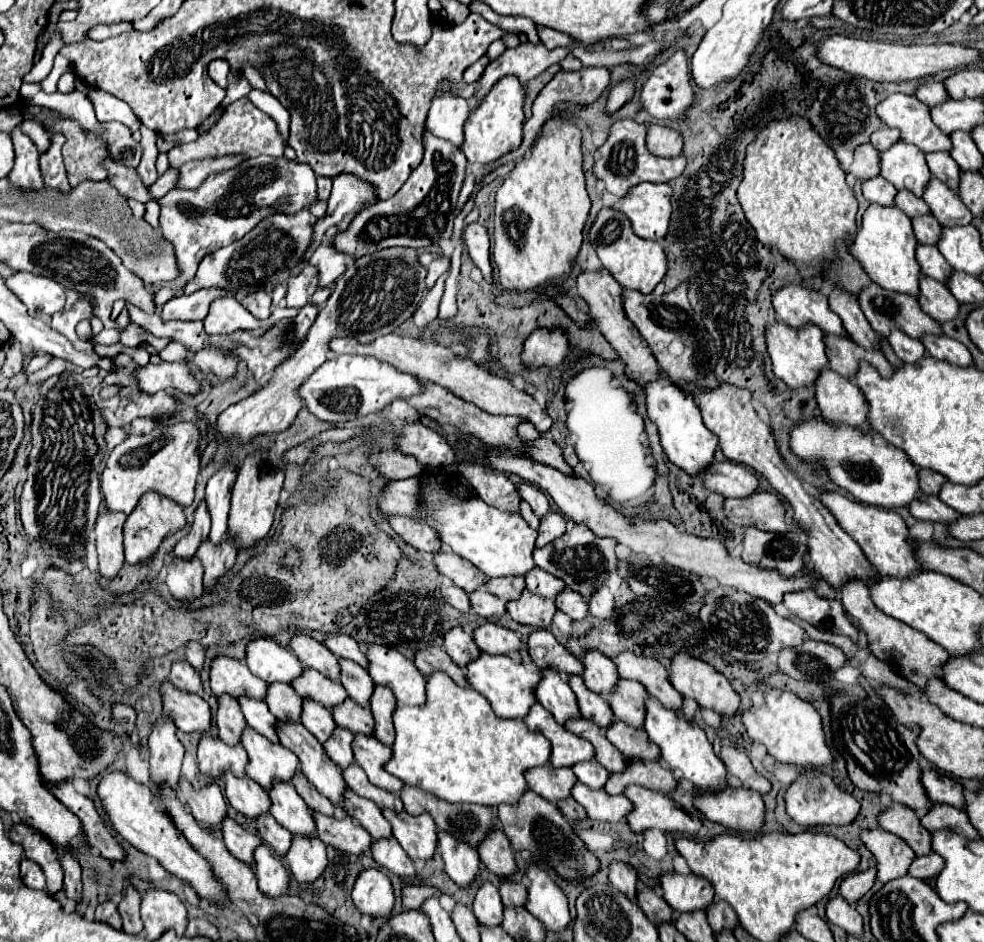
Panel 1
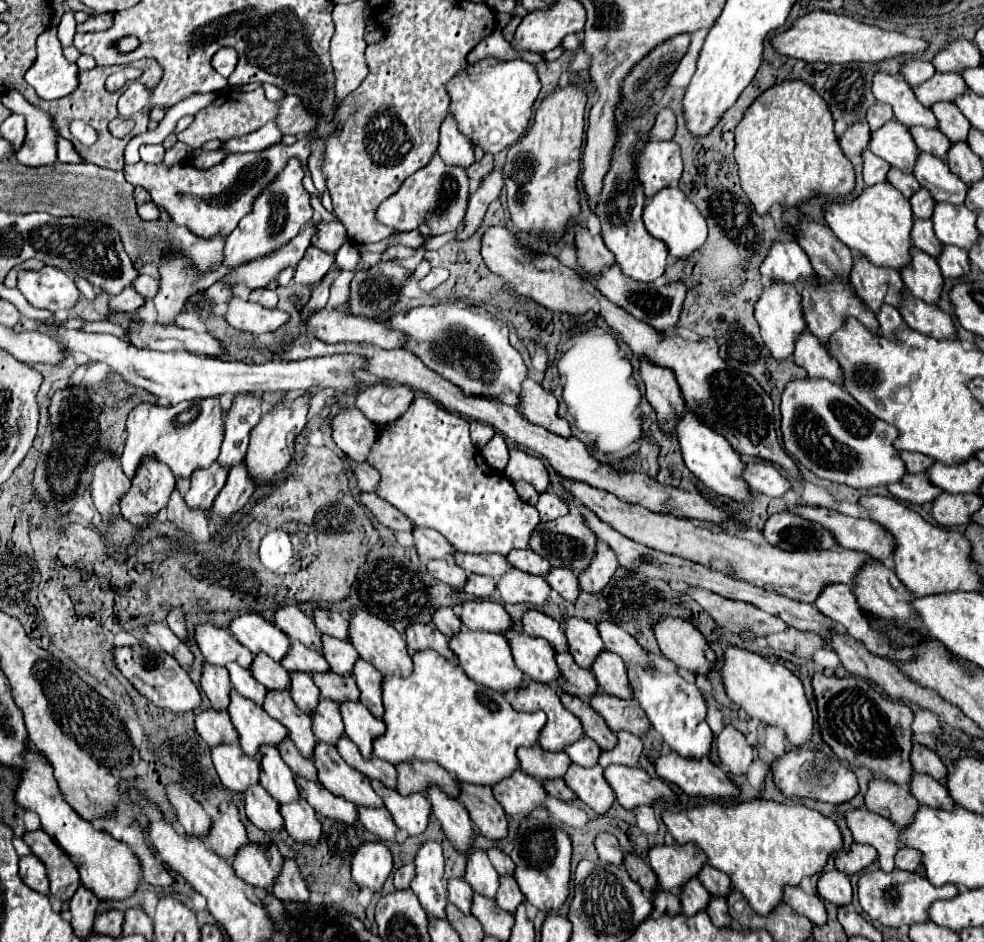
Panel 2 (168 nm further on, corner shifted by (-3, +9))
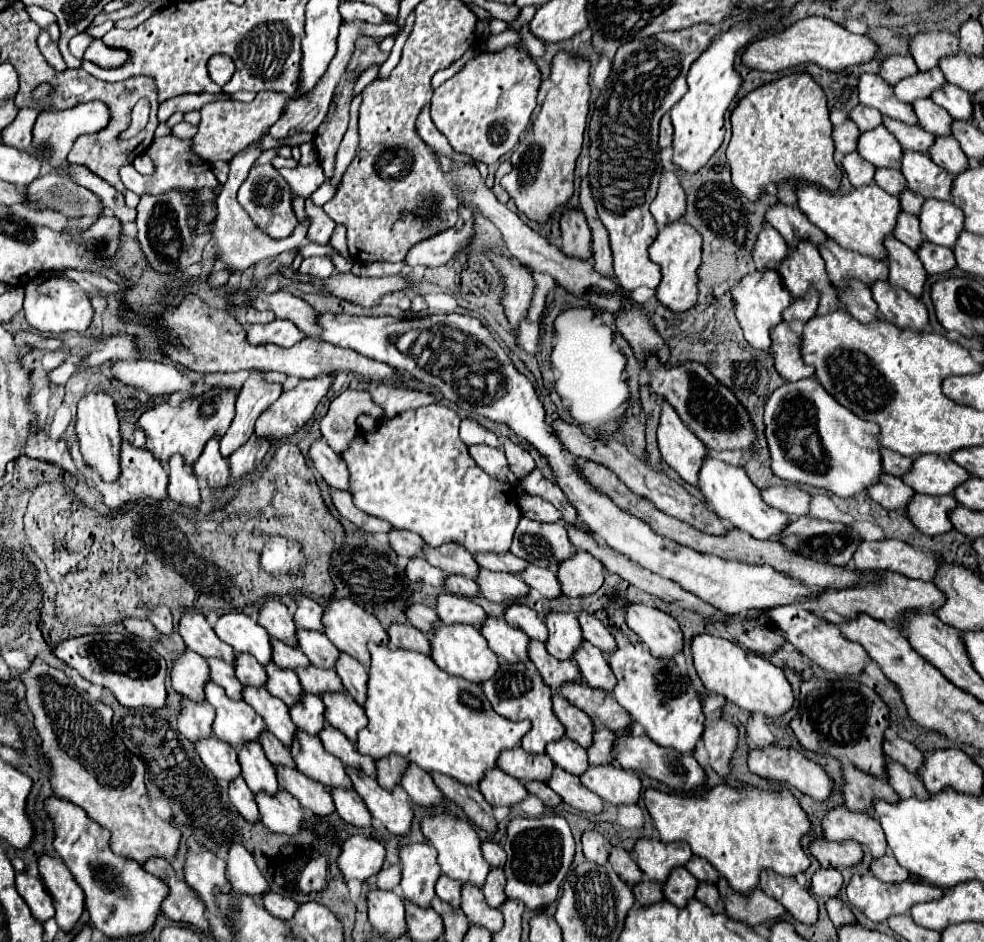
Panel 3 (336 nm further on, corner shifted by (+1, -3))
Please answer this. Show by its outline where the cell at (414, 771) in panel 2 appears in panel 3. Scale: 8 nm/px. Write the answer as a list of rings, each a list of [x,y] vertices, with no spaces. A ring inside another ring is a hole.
[[[383,757],[381,761],[377,761],[377,783],[383,789],[397,787],[407,765],[409,763],[403,757]]]

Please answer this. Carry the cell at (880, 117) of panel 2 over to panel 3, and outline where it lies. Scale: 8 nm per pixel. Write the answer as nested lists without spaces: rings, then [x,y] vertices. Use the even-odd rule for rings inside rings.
[[[857,105],[851,111],[851,119],[859,127],[859,131],[869,131],[869,129],[873,129],[873,127],[883,123],[883,115],[877,113],[877,109],[871,109],[867,105]]]

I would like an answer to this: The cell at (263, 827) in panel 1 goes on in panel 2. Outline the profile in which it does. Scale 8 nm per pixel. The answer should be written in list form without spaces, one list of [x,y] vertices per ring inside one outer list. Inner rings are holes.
[[[255,783],[245,791],[247,817],[259,829],[263,831],[283,829],[283,821],[277,809],[279,809],[279,803],[273,797],[269,797],[269,793],[263,789],[261,783]]]

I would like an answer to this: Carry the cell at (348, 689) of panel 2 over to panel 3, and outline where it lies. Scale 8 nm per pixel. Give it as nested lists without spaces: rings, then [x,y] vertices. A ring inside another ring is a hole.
[[[305,667],[305,669],[297,669],[301,687],[305,693],[313,693],[313,695],[323,695],[323,693],[341,693],[345,691],[345,687],[341,685],[341,679],[337,677],[335,671],[329,669],[319,669],[319,667]]]

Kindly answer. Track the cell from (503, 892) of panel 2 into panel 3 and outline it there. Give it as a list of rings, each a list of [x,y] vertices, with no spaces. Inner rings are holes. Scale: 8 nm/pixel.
[[[491,869],[491,873],[487,875],[487,883],[483,887],[483,895],[489,907],[499,909],[507,897],[505,897],[505,875],[501,869]]]

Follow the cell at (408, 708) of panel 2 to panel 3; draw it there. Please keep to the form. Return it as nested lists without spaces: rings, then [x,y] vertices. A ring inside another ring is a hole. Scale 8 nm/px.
[[[371,643],[369,645],[369,651],[371,651],[371,669],[369,669],[369,689],[367,689],[367,703],[365,703],[365,715],[369,717],[369,725],[359,733],[359,739],[357,739],[357,751],[361,755],[369,755],[371,759],[381,759],[381,757],[389,757],[389,755],[401,755],[405,757],[409,763],[415,763],[419,765],[421,769],[425,769],[427,773],[443,773],[443,775],[449,775],[453,779],[457,779],[459,783],[463,785],[477,785],[485,773],[493,767],[497,767],[497,759],[501,755],[501,751],[505,749],[513,749],[513,747],[519,747],[521,745],[521,737],[525,733],[529,733],[529,721],[509,721],[501,715],[495,713],[495,709],[489,705],[489,699],[485,697],[481,685],[477,683],[469,683],[461,677],[451,677],[447,675],[443,669],[439,669],[431,657],[423,655],[423,653],[417,653],[417,651],[403,651],[403,649],[391,649],[391,647],[381,647],[381,645],[375,645]]]

